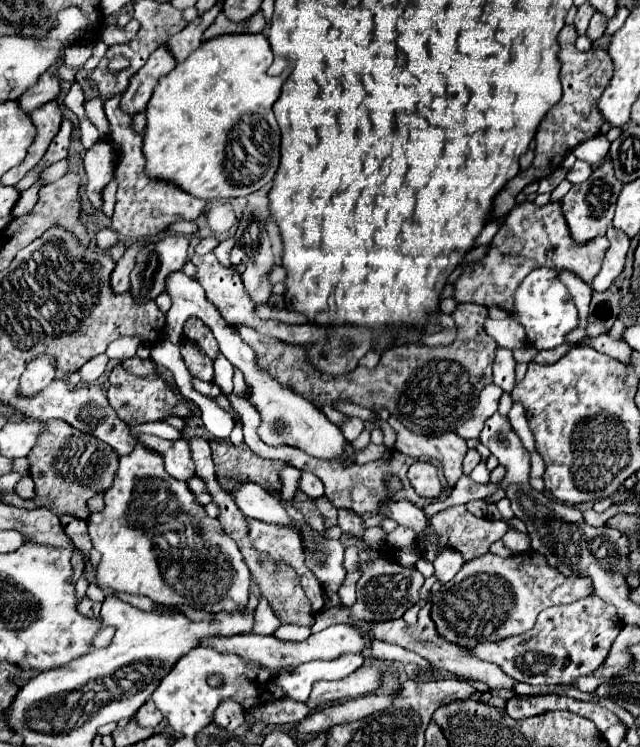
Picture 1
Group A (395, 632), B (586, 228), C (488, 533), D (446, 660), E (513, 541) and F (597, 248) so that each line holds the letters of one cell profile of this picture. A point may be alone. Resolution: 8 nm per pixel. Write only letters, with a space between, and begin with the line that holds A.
A D
B
C
E
F

